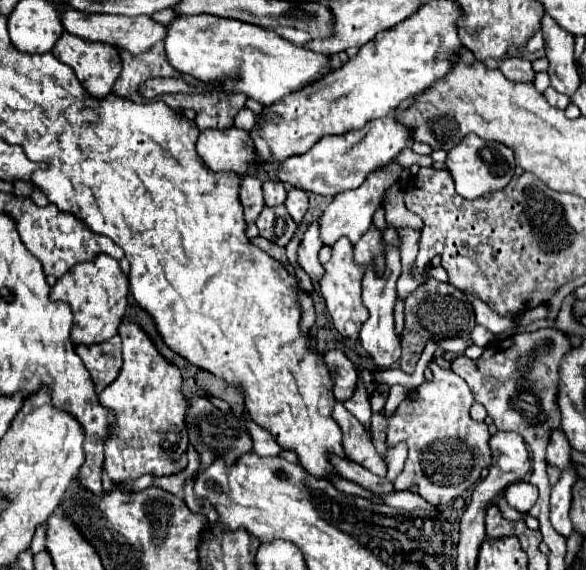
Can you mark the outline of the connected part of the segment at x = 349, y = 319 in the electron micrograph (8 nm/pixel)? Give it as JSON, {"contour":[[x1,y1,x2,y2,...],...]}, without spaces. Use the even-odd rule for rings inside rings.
{"contour":[[341,237,333,245,333,255,323,267,325,267,325,275,321,277,319,287,321,287,321,295,325,297,325,303,327,303,331,319,333,319,333,325,337,327,337,331,343,337,357,339,361,325,367,321,367,309,361,303,361,269,363,267,355,263,353,245,349,243,347,237]]}

